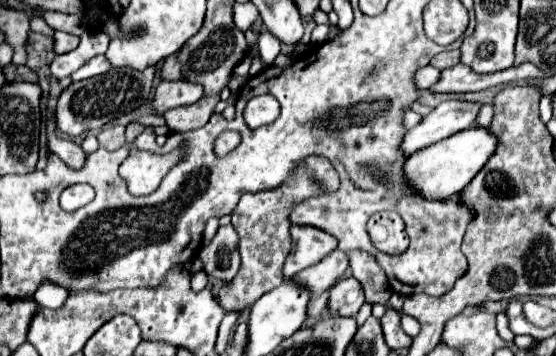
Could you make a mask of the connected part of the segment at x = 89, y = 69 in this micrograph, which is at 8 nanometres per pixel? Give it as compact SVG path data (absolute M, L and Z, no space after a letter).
M96 55L92 59L88 59L78 71L74 71L70 77L72 81L82 81L82 79L88 79L88 77L94 77L94 75L102 75L110 69L110 61L106 59L106 55Z

